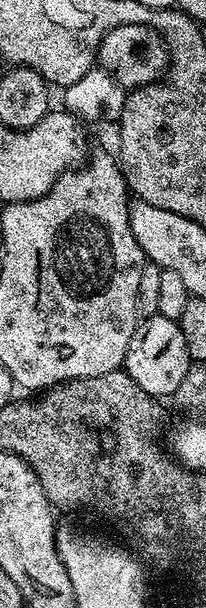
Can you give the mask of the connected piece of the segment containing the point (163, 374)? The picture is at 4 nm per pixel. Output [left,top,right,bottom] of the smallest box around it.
[123,314,190,398]

